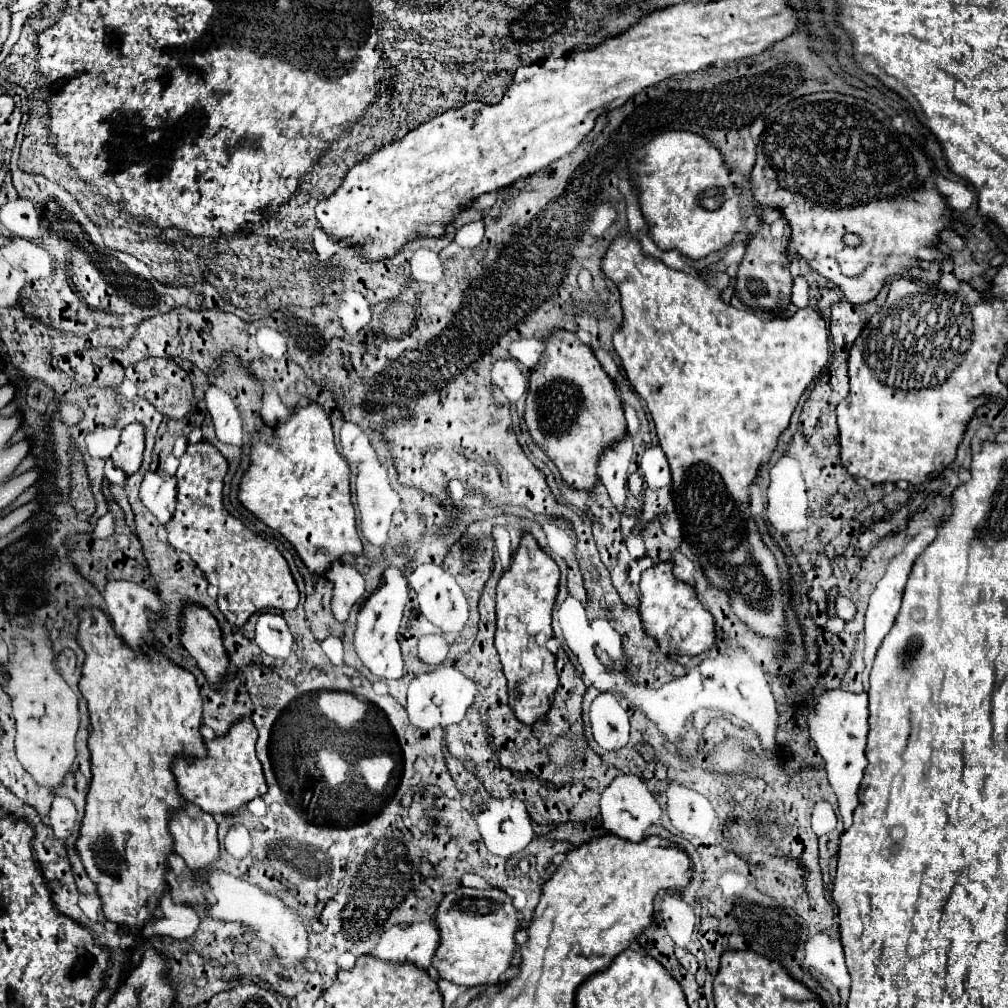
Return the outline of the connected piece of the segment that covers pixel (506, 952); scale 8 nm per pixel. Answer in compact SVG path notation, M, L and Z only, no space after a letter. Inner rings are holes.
M461 886L459 890L445 894L443 902L437 906L435 912L435 924L441 932L441 944L433 956L433 966L439 970L439 976L459 984L459 986L479 986L479 984L497 984L501 974L505 974L511 968L513 954L517 952L517 942L515 942L515 932L521 928L517 910L513 906L513 900L499 888L485 888L485 890L475 890L475 888L465 888Z

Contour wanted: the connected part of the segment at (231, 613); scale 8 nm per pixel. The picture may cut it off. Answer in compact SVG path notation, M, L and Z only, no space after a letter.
M199 442L195 446L189 446L185 454L179 458L179 470L175 474L177 478L177 510L173 518L165 524L167 530L167 542L181 552L187 552L191 560L203 570L209 584L219 588L217 594L217 606L223 612L223 616L233 626L243 626L251 614L277 608L277 610L295 610L299 604L299 590L291 576L291 570L287 566L287 560L283 554L275 548L275 544L265 542L261 536L247 534L243 524L231 516L223 506L223 480L229 470L229 462L225 456L219 454L219 450L207 442Z

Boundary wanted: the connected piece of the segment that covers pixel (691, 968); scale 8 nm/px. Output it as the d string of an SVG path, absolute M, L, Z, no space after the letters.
M675 948L675 956L677 956L677 960L681 962L681 966L687 970L687 972L691 972L691 974L695 974L697 972L697 960L695 960L695 956L691 954L691 952L687 952L685 948Z

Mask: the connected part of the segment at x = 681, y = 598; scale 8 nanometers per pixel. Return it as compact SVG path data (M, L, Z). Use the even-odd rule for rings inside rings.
M661 562L641 574L641 598L639 598L639 616L643 620L643 630L653 640L671 638L671 652L677 656L697 656L711 648L715 642L713 616L701 606L693 588L685 582L679 582L673 576L673 564Z

